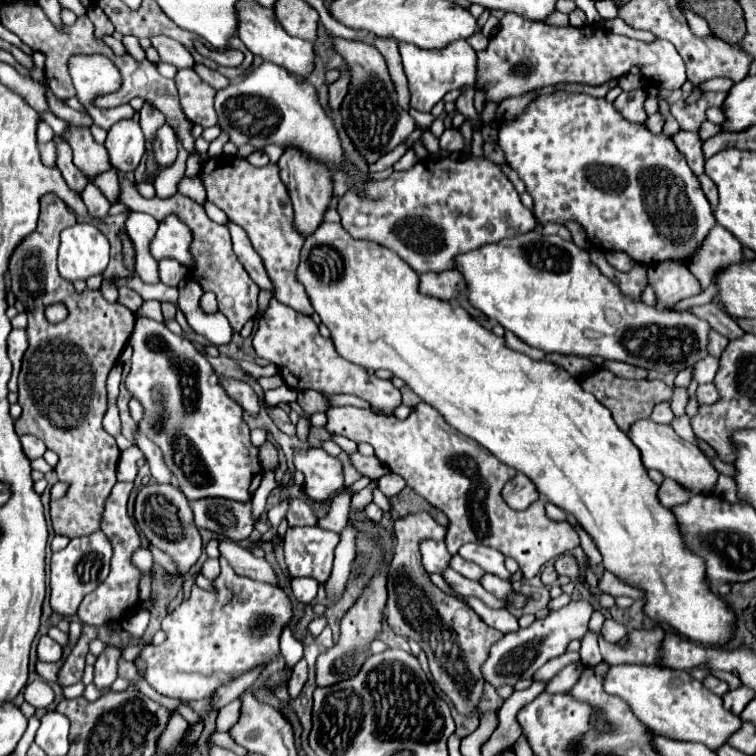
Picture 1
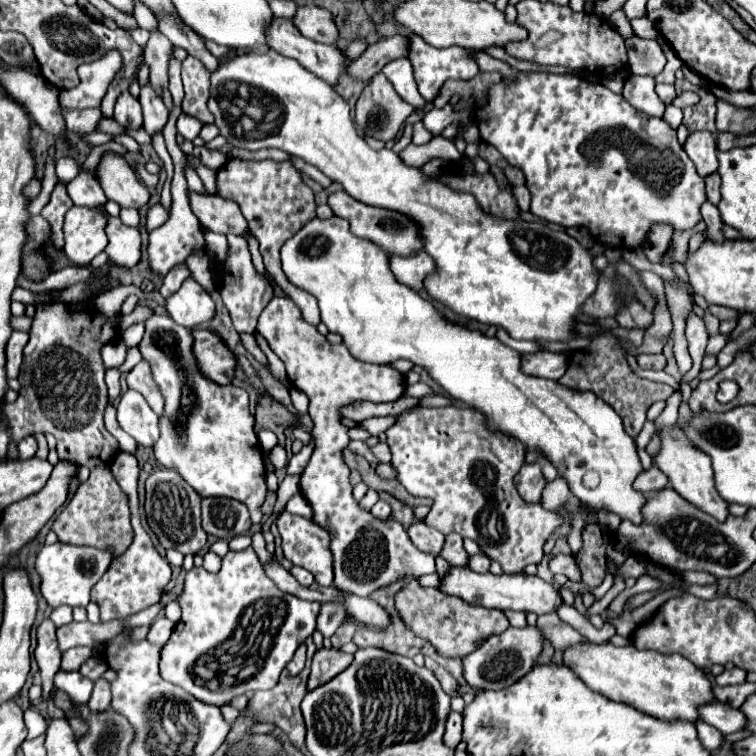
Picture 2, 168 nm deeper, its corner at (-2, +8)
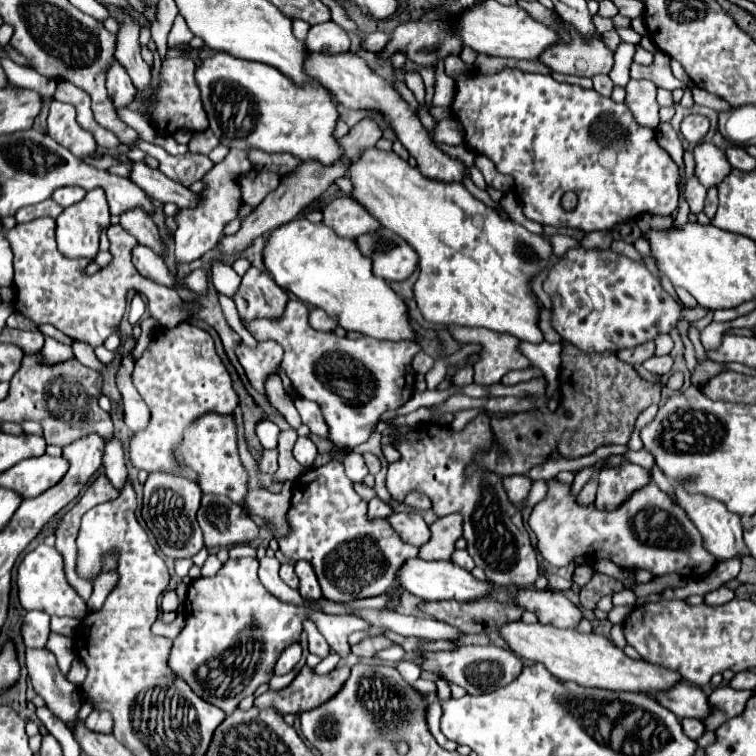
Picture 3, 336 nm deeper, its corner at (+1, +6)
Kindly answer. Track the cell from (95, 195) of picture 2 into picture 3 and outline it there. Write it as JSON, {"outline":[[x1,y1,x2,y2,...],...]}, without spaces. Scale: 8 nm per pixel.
{"outline":[[63,186,63,188,55,190,51,198,53,198,57,204,61,204,63,208,67,208,67,206,71,206,71,204,81,202,81,198,85,198,85,194,87,194,87,190,81,190,79,186]]}

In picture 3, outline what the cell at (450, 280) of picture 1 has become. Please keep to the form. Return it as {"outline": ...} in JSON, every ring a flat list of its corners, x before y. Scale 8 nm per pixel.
{"outline":[[391,230,365,234,357,244,373,260,373,274,387,282,407,280,419,264,419,254]]}

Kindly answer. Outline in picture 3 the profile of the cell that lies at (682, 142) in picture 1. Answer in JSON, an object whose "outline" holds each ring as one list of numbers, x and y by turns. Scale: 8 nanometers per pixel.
{"outline":[[701,142,693,150,695,156,695,176,705,188,717,186,731,170,731,164,725,158,725,152,711,142]]}

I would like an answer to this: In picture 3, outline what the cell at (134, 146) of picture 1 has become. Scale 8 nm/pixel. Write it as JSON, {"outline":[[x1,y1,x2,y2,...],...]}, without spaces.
{"outline":[[113,62,107,72,107,90,115,108,129,106,137,96,137,90,131,84,131,78,127,76,125,68,119,62]]}

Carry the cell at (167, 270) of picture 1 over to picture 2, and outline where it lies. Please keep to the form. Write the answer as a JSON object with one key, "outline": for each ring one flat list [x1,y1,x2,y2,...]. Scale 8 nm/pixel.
{"outline":[[174,106,170,110,170,116,168,116,168,122,163,129,163,137,165,139,166,148,172,158,174,164,174,175,171,182,171,196,172,196,172,210,170,210,170,216,168,220,154,228,150,232,150,244,148,244,148,256,150,256,150,266,156,274,168,274,168,270,180,262,184,262,188,256,192,256,194,252,206,252,206,242,204,242,204,236,200,232,200,222,196,220,196,216,192,214,190,210,190,204,188,204,188,188,187,182,184,176,184,166,186,165,186,156,180,150,176,142,176,121,178,116,182,114,182,108,180,106]]}

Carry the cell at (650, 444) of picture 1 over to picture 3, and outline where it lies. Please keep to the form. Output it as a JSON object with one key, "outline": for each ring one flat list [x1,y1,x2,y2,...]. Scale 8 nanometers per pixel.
{"outline":[[673,482,675,484,675,498,677,504,687,512,687,516,693,520,693,524,699,528,699,532,705,538,705,548,717,556,719,560,727,560,733,556,743,556,745,554,745,542,743,542,743,530,741,530,741,522,739,522,739,514,733,514,729,510,725,510,725,506,705,494,689,494,685,490,685,486,681,486,681,482]]}

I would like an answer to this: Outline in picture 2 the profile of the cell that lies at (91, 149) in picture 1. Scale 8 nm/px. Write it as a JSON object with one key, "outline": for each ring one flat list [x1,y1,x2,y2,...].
{"outline":[[106,154,100,158,100,184,108,200,120,204,120,208,136,208,148,204,150,192,148,188,138,182,134,170,126,164,122,156]]}

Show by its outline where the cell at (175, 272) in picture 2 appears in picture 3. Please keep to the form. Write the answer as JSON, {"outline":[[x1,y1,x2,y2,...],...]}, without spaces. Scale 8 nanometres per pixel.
{"outline":[[229,150,225,160,215,164,205,174,205,178,203,178,207,182,207,188,203,192,205,200,195,210,185,210,185,208,179,210,179,214,175,218,177,220,177,230,175,230,175,264,177,266,201,258,203,254,213,250,215,244,223,238,223,226,237,216,237,208,241,202,241,194,239,194,239,186,235,184,235,178,249,170,251,170,251,164,247,160,247,152]]}

